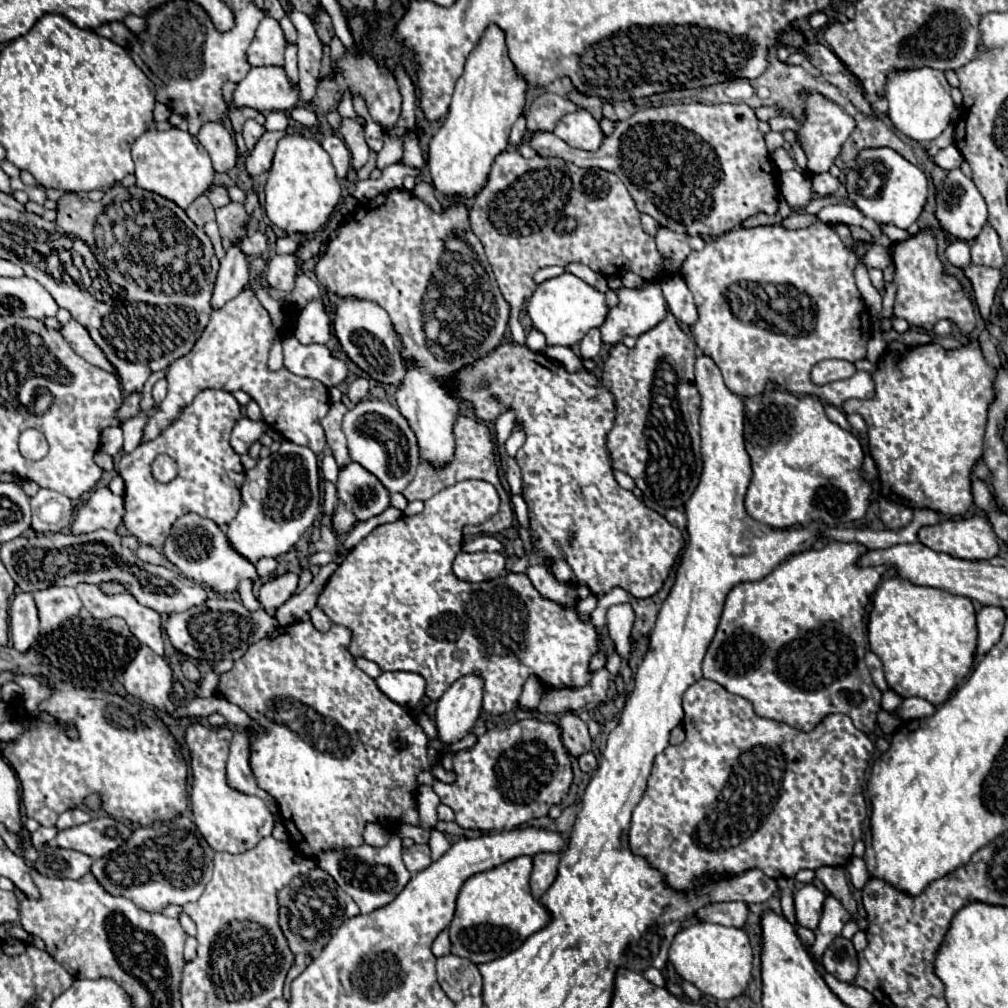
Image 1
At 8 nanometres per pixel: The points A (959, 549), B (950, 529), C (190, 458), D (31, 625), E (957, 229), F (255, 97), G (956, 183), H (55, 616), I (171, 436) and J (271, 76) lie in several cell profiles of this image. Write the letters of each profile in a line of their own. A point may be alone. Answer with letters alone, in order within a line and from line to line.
A B
C I
D
E G
F J
H

